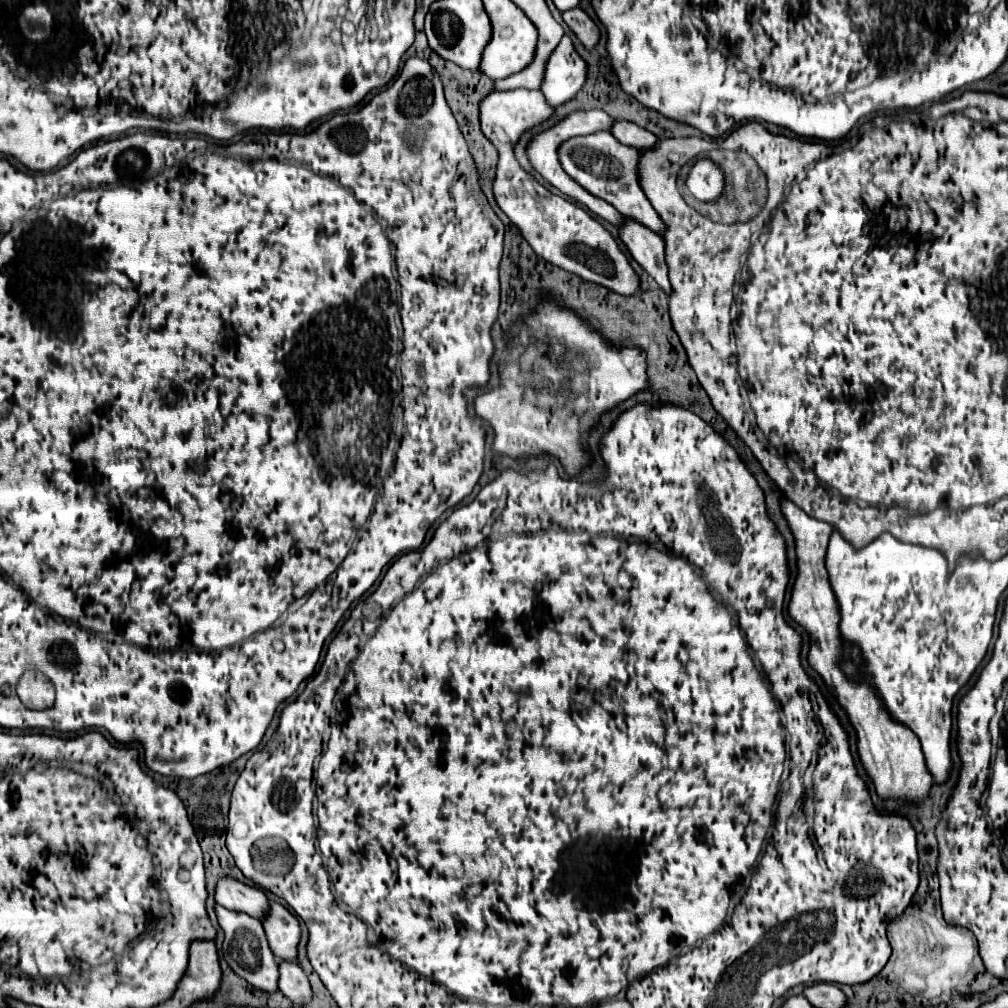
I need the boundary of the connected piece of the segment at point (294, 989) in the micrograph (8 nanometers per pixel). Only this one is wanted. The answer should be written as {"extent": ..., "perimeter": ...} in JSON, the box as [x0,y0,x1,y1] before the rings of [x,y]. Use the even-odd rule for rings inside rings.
{"extent":[279,962,313,1006],"perimeter":[[[279,962],[279,990],[283,992],[285,998],[289,998],[293,1004],[297,1006],[305,1006],[307,1002],[311,1002],[313,990],[309,984],[307,974],[301,970],[299,964],[291,964],[291,962]]]}

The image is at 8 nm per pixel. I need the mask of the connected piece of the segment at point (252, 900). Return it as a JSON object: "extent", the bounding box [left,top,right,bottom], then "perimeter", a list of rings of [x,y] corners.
{"extent":[215,878,269,920],"perimeter":[[[221,878],[217,882],[215,900],[219,906],[227,910],[243,912],[257,920],[263,920],[269,914],[267,896],[259,888],[249,886],[245,882],[237,882],[233,878]]]}

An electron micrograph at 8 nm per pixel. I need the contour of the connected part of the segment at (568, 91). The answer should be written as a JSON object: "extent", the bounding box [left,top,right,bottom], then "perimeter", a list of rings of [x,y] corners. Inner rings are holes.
{"extent":[541,36,587,106],"perimeter":[[[565,36],[559,48],[547,62],[547,76],[543,78],[541,92],[547,94],[551,106],[569,102],[587,80],[587,62],[579,56],[569,36]]]}

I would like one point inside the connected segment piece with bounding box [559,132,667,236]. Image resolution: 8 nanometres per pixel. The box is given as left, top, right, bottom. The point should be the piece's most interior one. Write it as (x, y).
(599, 162)

